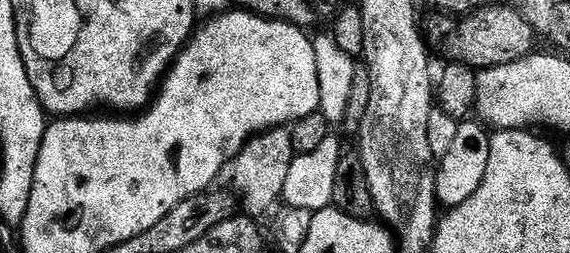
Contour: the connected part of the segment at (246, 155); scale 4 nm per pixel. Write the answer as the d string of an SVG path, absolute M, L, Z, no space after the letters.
M284 128L265 130L253 136L226 167L226 178L232 181L231 189L238 195L239 205L248 216L264 214L275 202L281 201L286 175L289 173L294 153L291 136Z

